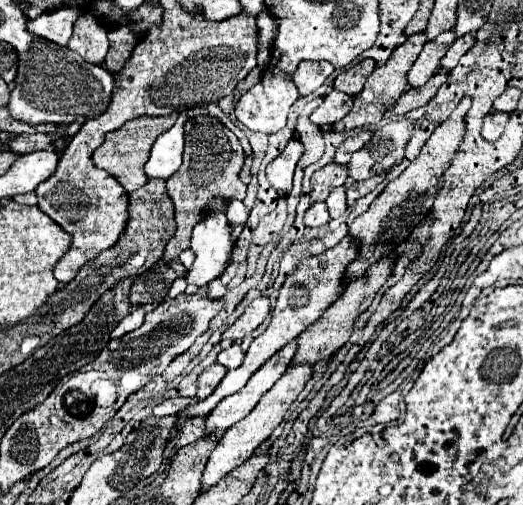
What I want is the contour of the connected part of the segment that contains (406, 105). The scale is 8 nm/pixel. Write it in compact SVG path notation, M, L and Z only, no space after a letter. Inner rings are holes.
M438 70L438 74L434 74L434 78L430 78L426 82L426 86L422 86L422 88L408 88L398 98L398 102L394 104L394 114L396 116L404 116L406 112L410 112L410 110L414 110L414 108L424 106L426 102L430 102L434 98L438 86L446 82L446 76L448 76L446 70Z

